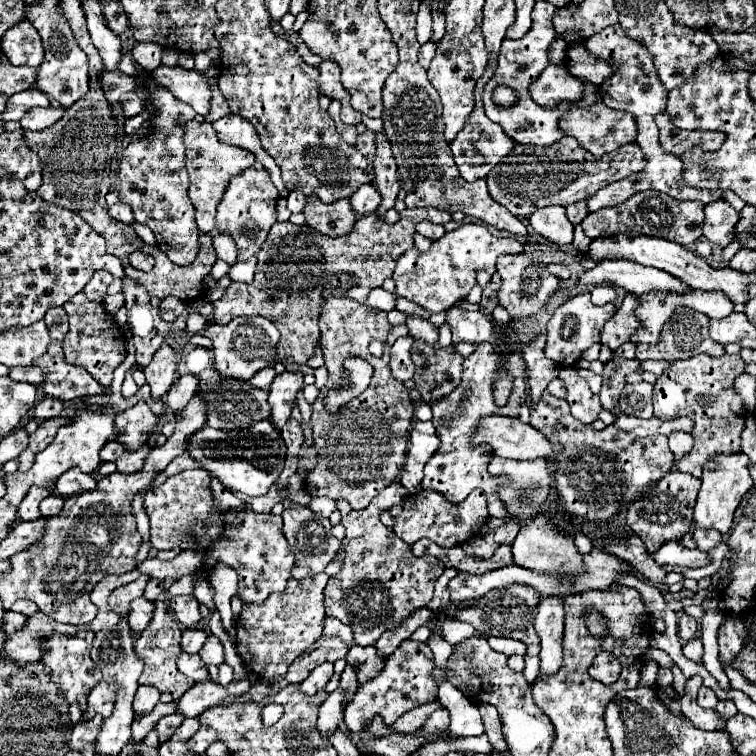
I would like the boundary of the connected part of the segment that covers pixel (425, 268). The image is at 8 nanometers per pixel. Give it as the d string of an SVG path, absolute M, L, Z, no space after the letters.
M461 225L455 231L447 231L439 241L433 241L429 251L411 249L407 255L397 259L393 271L393 281L397 285L395 293L409 301L415 301L431 313L441 313L453 307L459 299L467 297L469 289L477 283L477 271L495 271L495 261L499 255L519 255L525 245L517 239L493 237L485 225Z

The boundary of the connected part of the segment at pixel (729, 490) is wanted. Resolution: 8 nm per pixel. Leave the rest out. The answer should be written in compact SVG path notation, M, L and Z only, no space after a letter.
M735 453L735 455L715 455L711 461L703 465L703 485L697 495L697 505L695 505L695 525L709 529L715 527L723 535L731 529L733 515L737 505L741 503L743 495L753 487L753 479L749 475L749 457L745 453Z

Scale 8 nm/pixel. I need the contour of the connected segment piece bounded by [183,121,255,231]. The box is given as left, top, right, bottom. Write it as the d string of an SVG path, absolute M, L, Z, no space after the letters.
M187 121L185 123L185 149L187 149L187 173L189 173L189 199L195 207L195 221L201 231L211 231L215 227L215 209L219 205L219 199L223 191L227 189L227 179L231 175L237 175L237 171L243 171L251 167L255 157L239 147L219 143L215 139L215 129L211 123L197 123Z

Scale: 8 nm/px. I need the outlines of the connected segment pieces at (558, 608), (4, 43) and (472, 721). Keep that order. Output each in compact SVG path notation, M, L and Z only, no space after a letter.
M545 597L537 607L535 631L541 639L541 679L561 669L561 637L563 637L563 599Z
M19 21L1 39L1 51L13 65L39 67L43 63L43 43L37 29L27 21Z
M451 683L439 685L439 703L441 707L447 707L451 723L449 731L457 737L471 737L471 735L483 735L483 721L479 715L477 705L473 705L457 687Z

